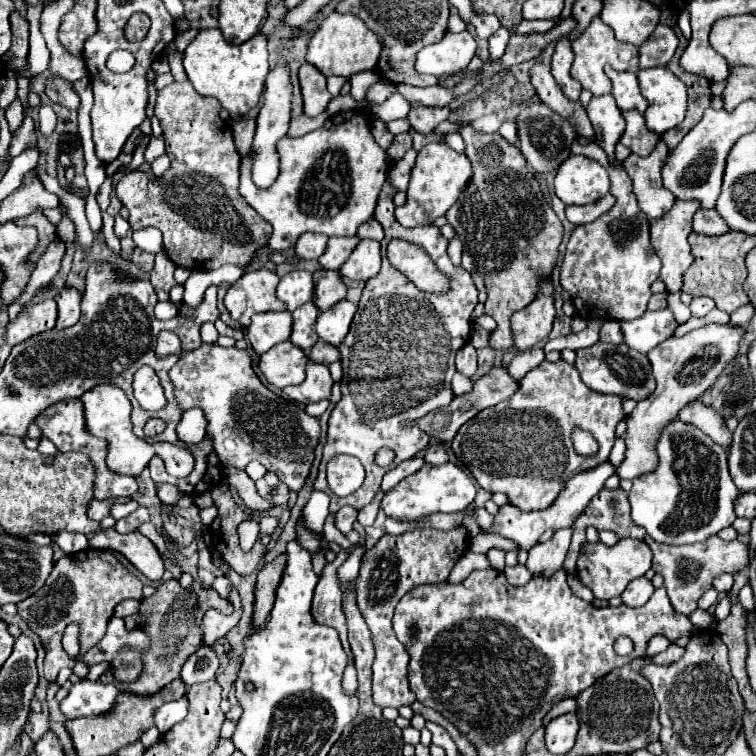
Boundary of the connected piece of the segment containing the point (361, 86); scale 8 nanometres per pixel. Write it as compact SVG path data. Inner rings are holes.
M363 71L353 75L349 81L351 81L350 95L356 101L361 101L365 98L369 87L379 81L379 75L375 71Z

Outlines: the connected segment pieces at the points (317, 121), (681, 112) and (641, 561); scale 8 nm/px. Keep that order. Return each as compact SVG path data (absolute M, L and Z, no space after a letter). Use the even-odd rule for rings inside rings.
M321 113L319 117L307 117L307 115L301 115L301 117L295 117L291 119L291 127L289 127L289 137L301 137L305 133L311 133L315 129L319 129L323 123L327 121L327 113Z
M667 67L643 69L637 73L643 97L649 101L645 123L657 135L677 127L685 119L687 89Z
M623 537L613 547L607 547L603 543L585 543L577 559L577 575L583 581L583 585L587 585L593 591L597 599L609 601L611 597L619 597L629 585L629 581L643 577L651 567L651 559L653 559L651 549L647 547L645 541L639 539Z

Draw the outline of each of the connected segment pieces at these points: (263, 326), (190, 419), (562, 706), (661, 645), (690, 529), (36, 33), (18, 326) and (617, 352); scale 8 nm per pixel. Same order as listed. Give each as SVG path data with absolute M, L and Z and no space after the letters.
M257 313L247 327L247 337L257 355L263 355L273 345L287 341L291 335L291 313Z
M187 409L177 425L177 439L185 445L197 445L205 439L205 417L201 409Z
M563 699L561 703L557 703L557 705L545 715L545 721L547 721L547 719L555 719L555 717L559 717L559 715L563 715L563 713L575 713L575 711L577 711L575 699Z
M651 637L651 641L647 643L647 651L645 651L645 657L653 657L661 651L665 651L665 647L669 645L671 641L667 637Z
M677 417L663 427L655 451L659 463L653 471L633 479L629 503L631 519L657 543L687 545L705 541L735 521L733 505L739 491L727 469L727 449Z
M25 3L25 9L27 9L27 21L29 21L29 52L28 52L28 63L27 68L22 71L15 71L18 76L27 77L27 79L33 79L37 75L41 75L47 65L49 65L49 49L45 45L45 39L41 35L41 13L43 9L35 9L35 7L27 7Z
M45 299L37 305L25 307L17 319L9 321L5 327L5 341L7 345L15 347L17 343L39 335L47 329L53 329L57 323L57 303L55 299Z
M597 341L587 349L577 349L575 367L581 373L581 381L599 393L615 393L619 397L629 397L635 401L643 401L655 389L655 379L651 375L651 363L647 355L639 355L637 351L627 349L627 345L611 345L605 341Z

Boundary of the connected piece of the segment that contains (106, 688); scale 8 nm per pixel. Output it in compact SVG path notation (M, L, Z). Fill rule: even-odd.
M81 679L69 689L69 695L59 703L61 713L67 719L77 719L77 717L93 717L111 711L115 697L119 695L119 689L109 683L101 681L87 681Z

